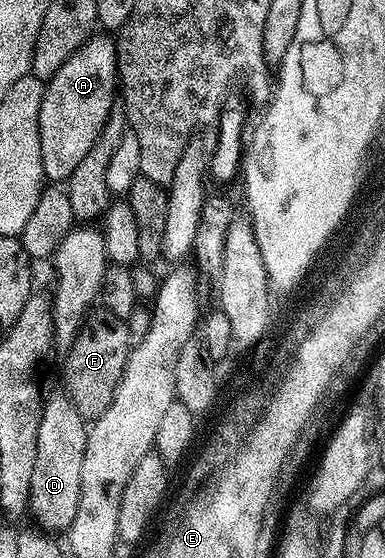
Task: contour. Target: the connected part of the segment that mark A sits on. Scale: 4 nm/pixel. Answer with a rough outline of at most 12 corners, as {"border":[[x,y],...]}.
{"border":[[86,41],[44,84],[45,179],[68,180],[115,106],[115,47]]}

